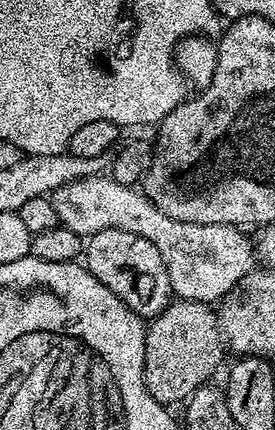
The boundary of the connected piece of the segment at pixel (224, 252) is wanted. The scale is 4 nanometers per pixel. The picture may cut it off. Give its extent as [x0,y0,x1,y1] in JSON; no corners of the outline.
[50,174,258,305]

